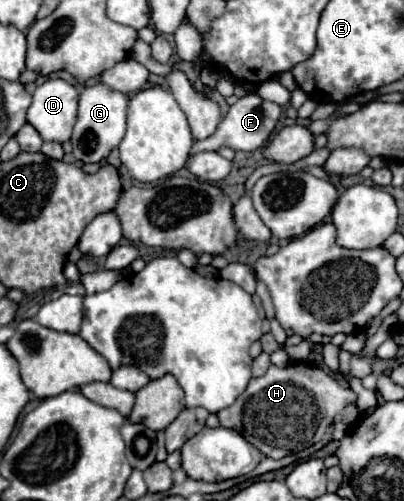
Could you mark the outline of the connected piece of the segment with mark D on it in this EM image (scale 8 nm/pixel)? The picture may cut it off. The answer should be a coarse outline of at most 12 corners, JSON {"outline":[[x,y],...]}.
{"outline":[[47,79],[33,93],[27,121],[43,141],[65,143],[79,91]]}

